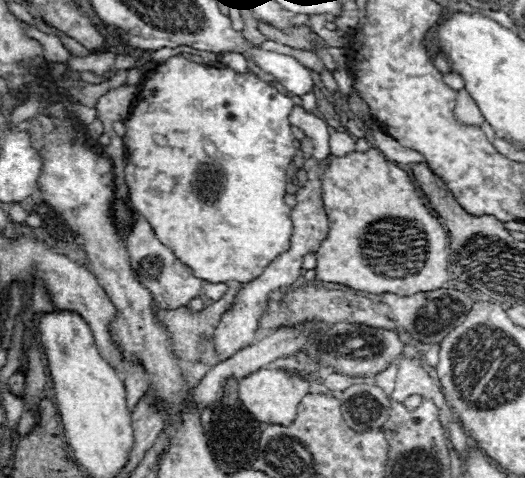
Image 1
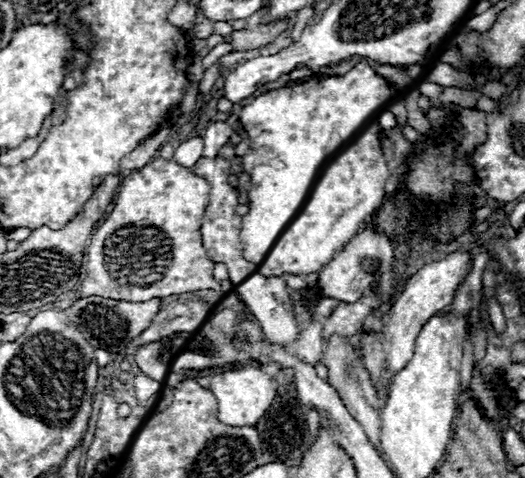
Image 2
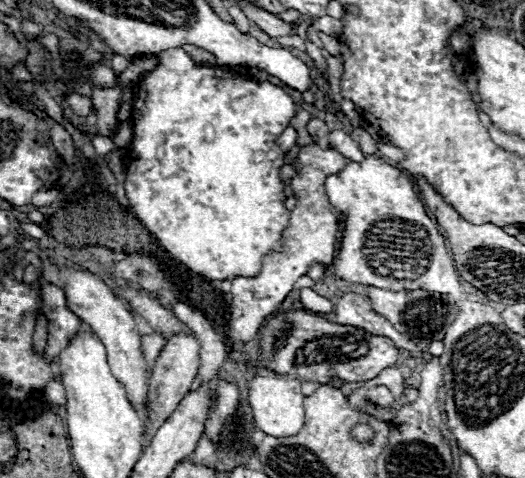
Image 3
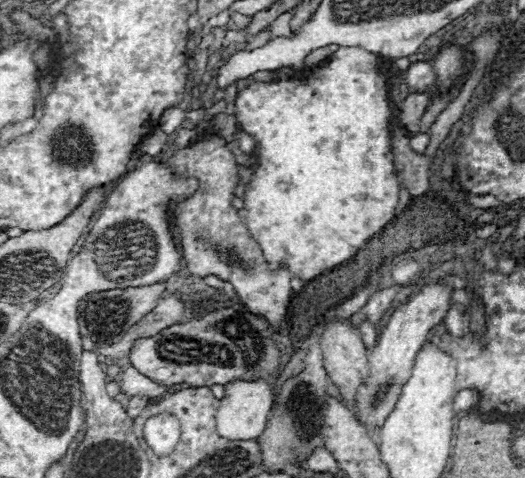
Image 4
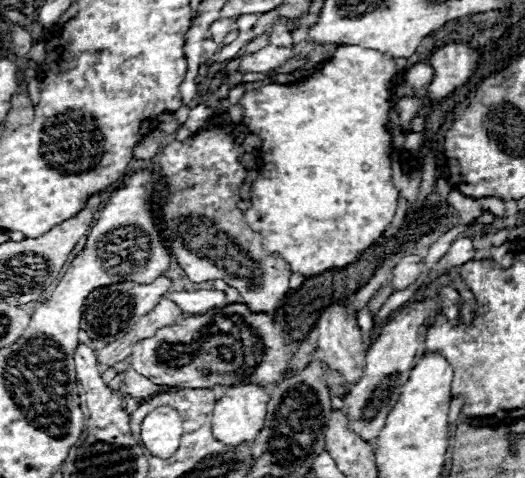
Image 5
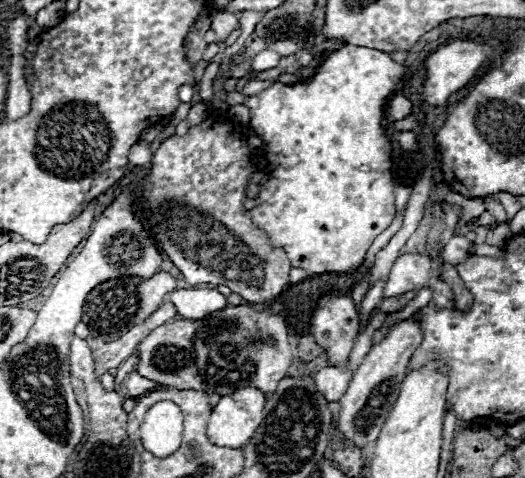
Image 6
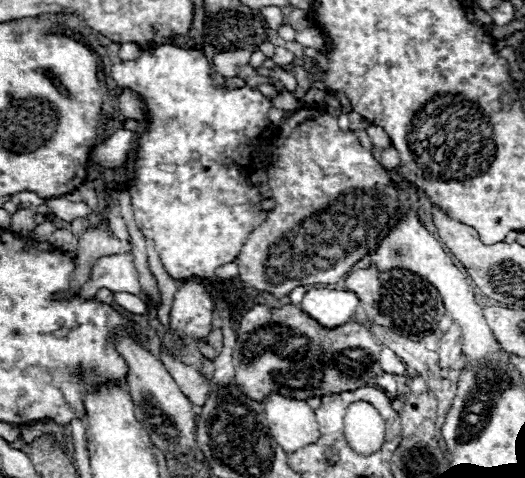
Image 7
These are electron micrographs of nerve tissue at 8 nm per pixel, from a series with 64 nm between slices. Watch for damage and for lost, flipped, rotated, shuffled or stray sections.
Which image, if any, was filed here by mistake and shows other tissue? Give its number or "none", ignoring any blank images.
none

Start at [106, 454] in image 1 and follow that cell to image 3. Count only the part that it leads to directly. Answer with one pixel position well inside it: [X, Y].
[107, 437]

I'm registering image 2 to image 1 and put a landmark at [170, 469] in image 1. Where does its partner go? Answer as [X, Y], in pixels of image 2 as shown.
[348, 464]

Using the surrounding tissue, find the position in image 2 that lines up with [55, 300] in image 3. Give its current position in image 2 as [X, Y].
[461, 294]

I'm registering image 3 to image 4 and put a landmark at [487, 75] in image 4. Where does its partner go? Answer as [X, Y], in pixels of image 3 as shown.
[37, 75]

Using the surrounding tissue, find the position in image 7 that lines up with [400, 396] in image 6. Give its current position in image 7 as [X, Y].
[124, 396]

